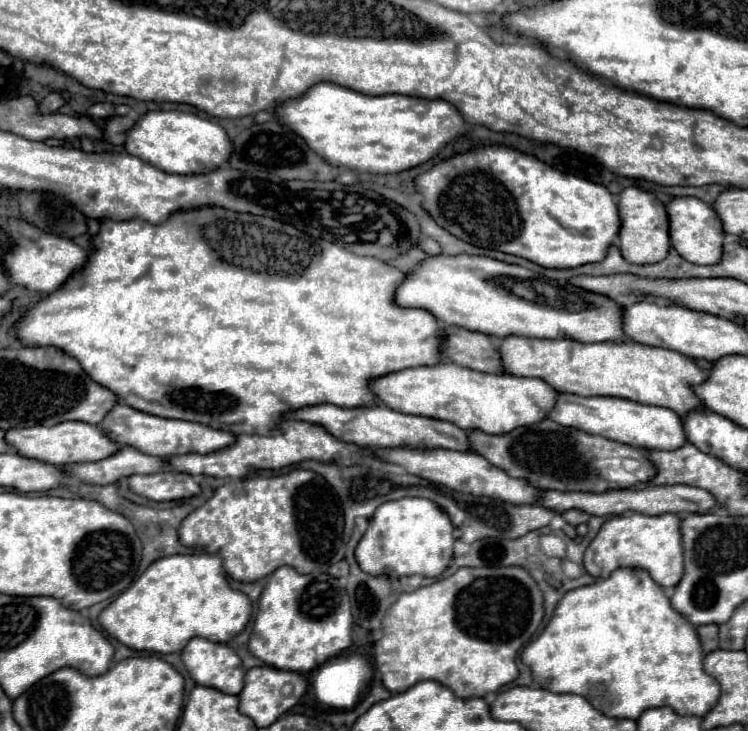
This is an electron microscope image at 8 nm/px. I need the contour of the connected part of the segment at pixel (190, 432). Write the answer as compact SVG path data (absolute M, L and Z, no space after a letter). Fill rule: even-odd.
M119 402L111 414L101 422L105 434L119 442L121 446L133 446L145 454L151 456L181 456L181 454L211 454L217 450L223 450L231 446L237 438L231 432L225 430L211 430L211 426L199 426L197 422L179 422L179 420L169 420L169 418L159 418L141 410L135 410L123 402Z

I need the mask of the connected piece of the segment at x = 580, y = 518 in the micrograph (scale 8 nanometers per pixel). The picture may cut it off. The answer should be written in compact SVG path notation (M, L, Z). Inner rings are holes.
M565 510L561 512L561 516L571 524L571 526L577 526L577 524L583 524L589 520L589 514L587 512L581 512L581 510Z

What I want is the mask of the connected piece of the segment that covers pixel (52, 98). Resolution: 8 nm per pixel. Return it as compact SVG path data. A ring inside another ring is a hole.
M51 92L41 104L39 104L39 114L51 114L57 112L63 106L63 98L57 92Z

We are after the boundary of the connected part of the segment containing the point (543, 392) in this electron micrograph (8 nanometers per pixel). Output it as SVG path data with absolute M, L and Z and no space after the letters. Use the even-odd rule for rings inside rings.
M443 362L437 366L407 368L371 382L379 402L405 414L423 414L463 426L463 430L481 430L487 434L507 434L519 426L531 426L549 416L559 392L541 378L521 378L511 374L481 374Z

